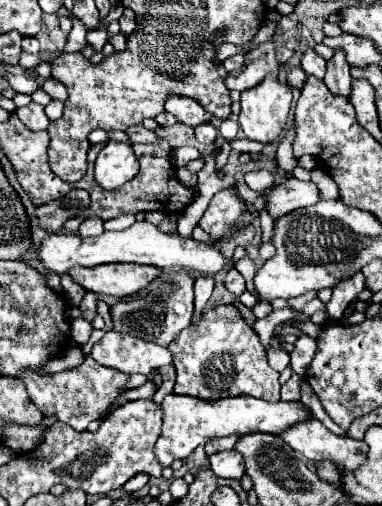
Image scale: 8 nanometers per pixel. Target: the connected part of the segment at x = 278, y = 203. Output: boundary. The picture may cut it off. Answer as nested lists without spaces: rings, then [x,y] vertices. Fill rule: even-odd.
[[[287,179],[281,185],[275,185],[265,193],[265,209],[273,219],[279,219],[287,215],[289,211],[311,207],[319,201],[319,189],[315,183],[299,181],[299,179]]]

